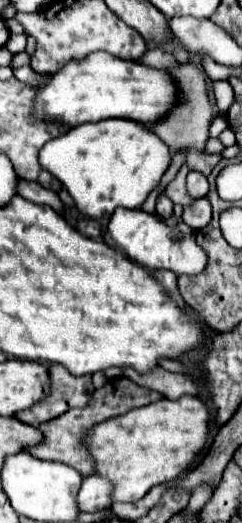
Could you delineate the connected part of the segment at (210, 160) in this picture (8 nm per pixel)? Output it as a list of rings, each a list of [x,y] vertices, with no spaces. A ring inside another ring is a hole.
[[[189,151],[187,153],[187,167],[191,171],[199,171],[203,175],[209,175],[213,171],[213,167],[221,161],[221,153],[215,153],[215,155],[201,155],[201,153],[195,153],[195,151]]]

